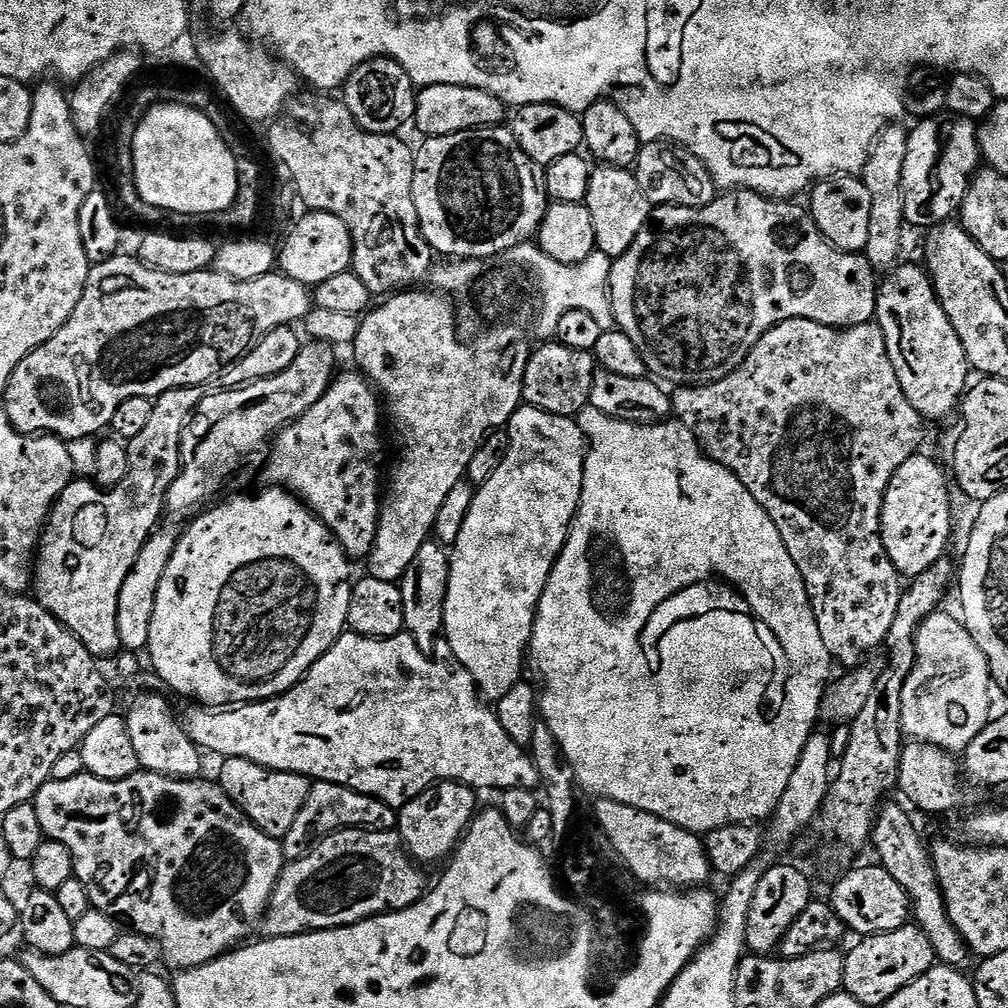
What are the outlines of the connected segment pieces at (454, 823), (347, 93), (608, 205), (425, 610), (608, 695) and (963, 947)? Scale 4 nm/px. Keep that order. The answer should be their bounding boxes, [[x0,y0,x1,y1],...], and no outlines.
[[398,780,478,866],[342,56,417,136],[582,164,654,262],[400,538,452,649],[530,406,822,834],[870,800,970,969]]

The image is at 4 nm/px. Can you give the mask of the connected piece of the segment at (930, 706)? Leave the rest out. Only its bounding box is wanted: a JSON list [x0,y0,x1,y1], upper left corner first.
[902,611,994,754]

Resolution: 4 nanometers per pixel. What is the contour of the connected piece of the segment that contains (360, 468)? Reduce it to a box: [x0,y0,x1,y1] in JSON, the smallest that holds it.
[264,371,382,558]

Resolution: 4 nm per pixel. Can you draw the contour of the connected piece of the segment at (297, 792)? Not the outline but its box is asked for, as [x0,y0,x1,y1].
[218,756,313,841]

